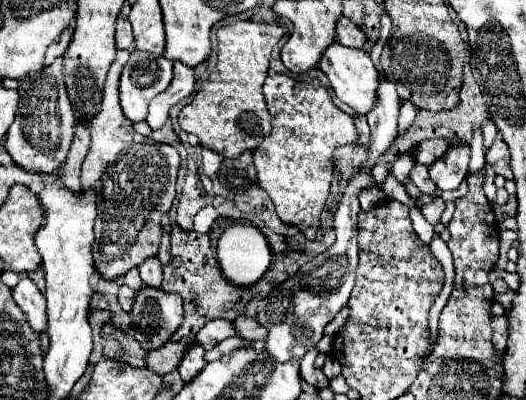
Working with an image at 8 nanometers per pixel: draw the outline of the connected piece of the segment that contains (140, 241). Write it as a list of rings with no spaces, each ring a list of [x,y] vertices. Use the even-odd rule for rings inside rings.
[[[128,50],[116,52],[116,60],[104,84],[102,110],[98,112],[98,116],[92,120],[90,126],[92,144],[88,156],[84,158],[80,174],[82,190],[96,192],[98,216],[94,224],[96,240],[92,244],[92,258],[96,272],[100,272],[100,276],[106,280],[120,278],[130,268],[140,266],[146,258],[158,254],[162,238],[160,220],[174,202],[176,174],[180,166],[176,148],[138,134],[132,128],[132,122],[124,118],[120,110],[118,80],[120,70],[128,62],[128,56],[130,56]]]

